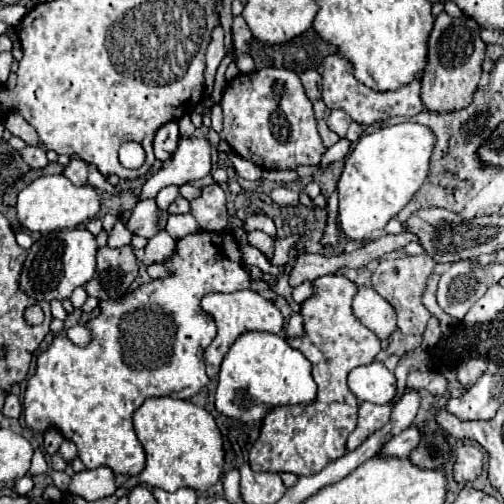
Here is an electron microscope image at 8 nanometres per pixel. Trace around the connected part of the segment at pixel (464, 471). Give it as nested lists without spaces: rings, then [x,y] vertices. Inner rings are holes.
[[[471,444],[459,446],[455,450],[455,456],[457,456],[455,468],[453,468],[455,482],[467,484],[469,480],[475,480],[481,474],[481,470],[483,470],[483,452],[477,446],[471,446]]]

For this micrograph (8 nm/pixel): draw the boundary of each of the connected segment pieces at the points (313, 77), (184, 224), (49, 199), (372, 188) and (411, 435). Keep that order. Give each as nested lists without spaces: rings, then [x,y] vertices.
[[[307,70],[301,74],[301,82],[305,86],[305,92],[307,92],[307,98],[311,102],[317,102],[321,100],[321,90],[319,90],[319,72],[317,70]]]
[[[171,214],[167,218],[167,226],[165,230],[171,234],[171,238],[183,238],[187,234],[195,234],[199,232],[199,224],[191,214]]]
[[[63,174],[41,176],[21,190],[17,196],[17,220],[29,232],[53,232],[63,228],[75,228],[85,220],[91,220],[99,212],[99,198],[93,186],[75,186]]]
[[[413,122],[383,126],[361,136],[357,146],[349,152],[337,182],[339,228],[349,240],[369,242],[373,232],[383,230],[387,222],[407,206],[427,178],[433,144],[433,132]]]
[[[411,426],[407,430],[403,430],[401,434],[393,436],[379,452],[377,456],[399,456],[399,458],[407,458],[411,454],[413,448],[417,448],[421,438],[421,432],[417,426]]]

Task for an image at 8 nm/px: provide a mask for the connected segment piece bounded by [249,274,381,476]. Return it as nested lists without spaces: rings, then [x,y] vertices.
[[[333,274],[317,278],[315,294],[301,304],[305,336],[291,338],[289,344],[305,354],[313,364],[313,378],[319,386],[315,404],[279,406],[267,414],[261,434],[251,448],[251,468],[255,472],[293,472],[311,476],[321,472],[329,462],[345,454],[345,440],[357,426],[357,398],[347,388],[347,374],[355,366],[371,364],[381,350],[379,338],[363,326],[351,312],[351,300],[357,284],[345,276]]]

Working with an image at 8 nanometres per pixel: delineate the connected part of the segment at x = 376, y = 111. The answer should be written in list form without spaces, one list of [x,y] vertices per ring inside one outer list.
[[[333,54],[323,60],[323,102],[329,108],[345,110],[351,116],[351,120],[357,124],[369,126],[375,122],[389,120],[393,116],[405,116],[405,118],[417,116],[423,110],[419,88],[421,88],[419,80],[411,80],[411,84],[405,84],[403,88],[397,88],[395,92],[375,92],[353,76],[353,64],[347,58]]]

